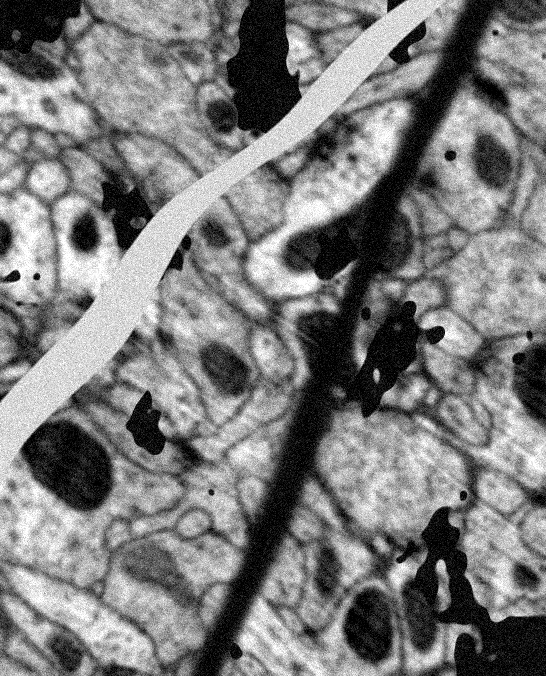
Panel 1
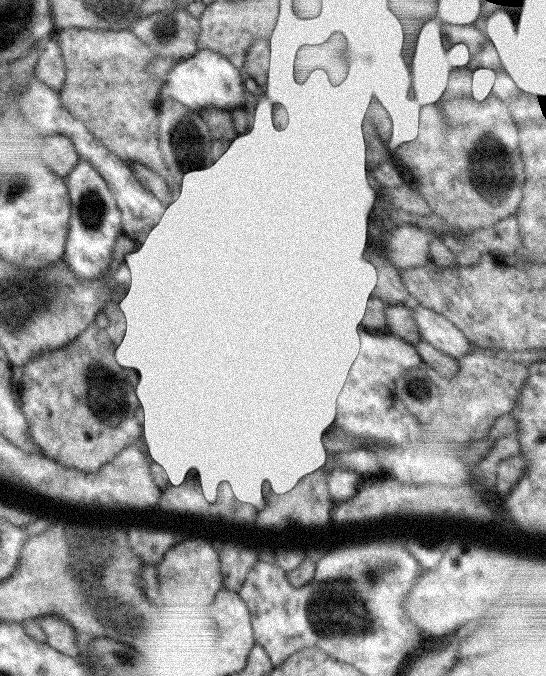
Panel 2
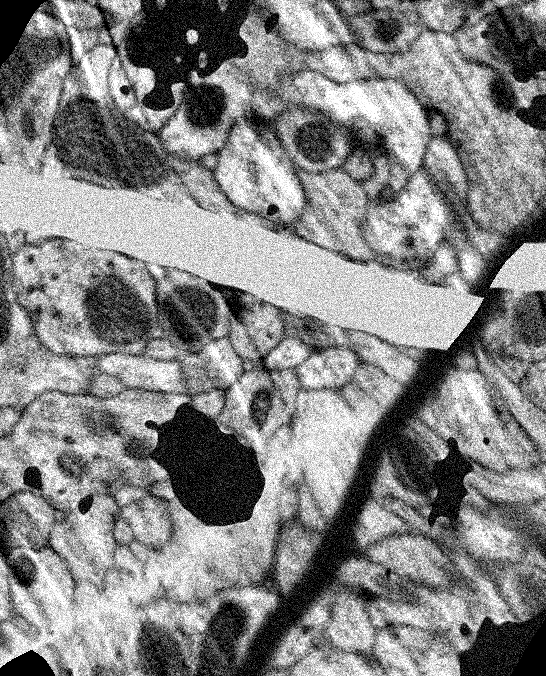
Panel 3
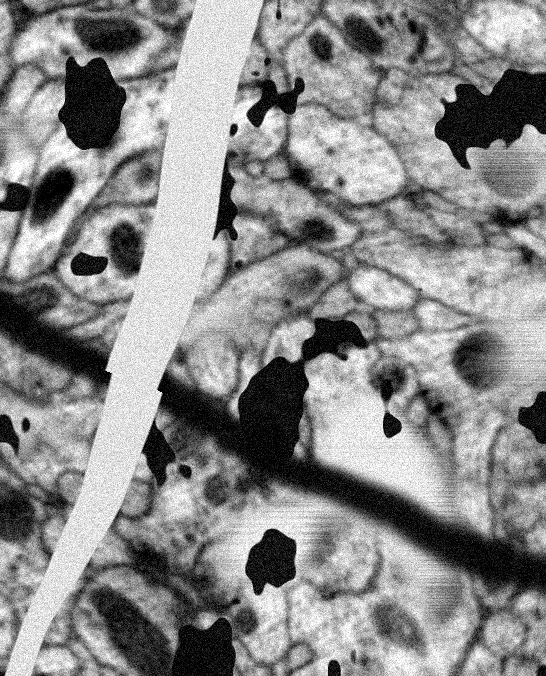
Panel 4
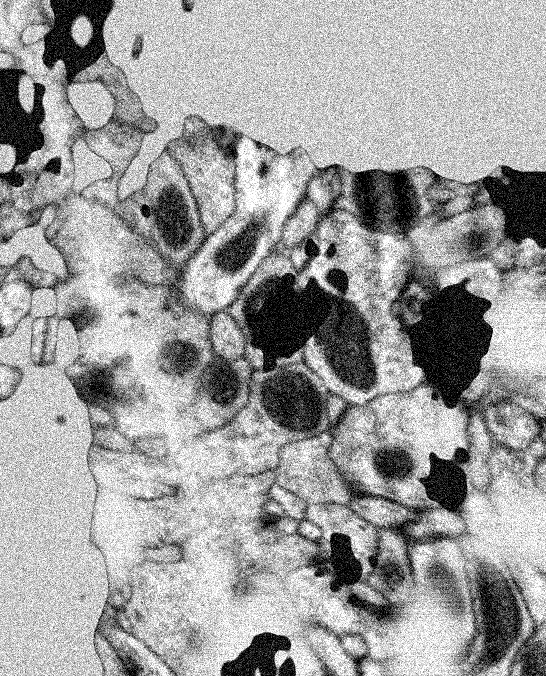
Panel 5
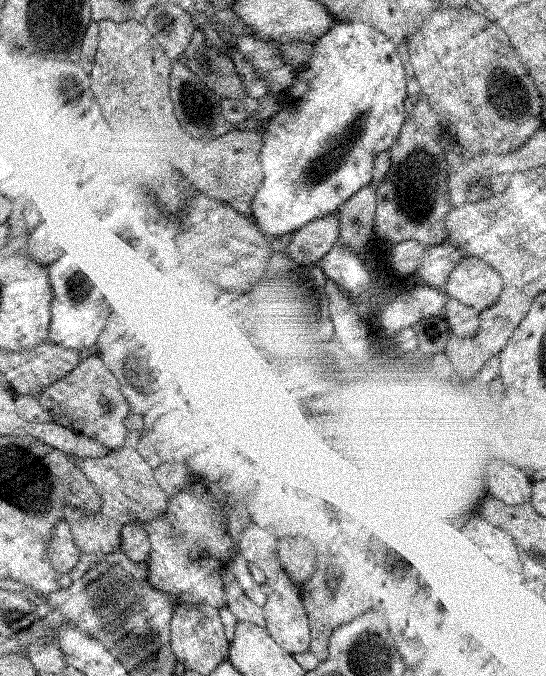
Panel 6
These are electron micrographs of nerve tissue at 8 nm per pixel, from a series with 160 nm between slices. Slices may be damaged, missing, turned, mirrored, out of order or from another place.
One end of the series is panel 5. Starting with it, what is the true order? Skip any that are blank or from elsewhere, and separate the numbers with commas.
5, 1, 6, 2, 3, 4

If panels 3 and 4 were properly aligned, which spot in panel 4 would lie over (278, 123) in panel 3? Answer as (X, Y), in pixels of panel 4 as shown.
(114, 169)

